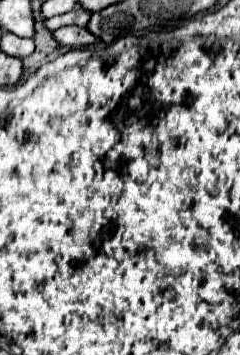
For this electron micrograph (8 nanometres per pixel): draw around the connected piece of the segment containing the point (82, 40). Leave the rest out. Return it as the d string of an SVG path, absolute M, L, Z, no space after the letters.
M68 25L68 27L60 27L52 33L52 37L56 39L58 45L62 47L74 47L74 49L80 49L80 47L88 47L92 43L96 43L98 39L88 33L84 27L76 27L76 25Z

